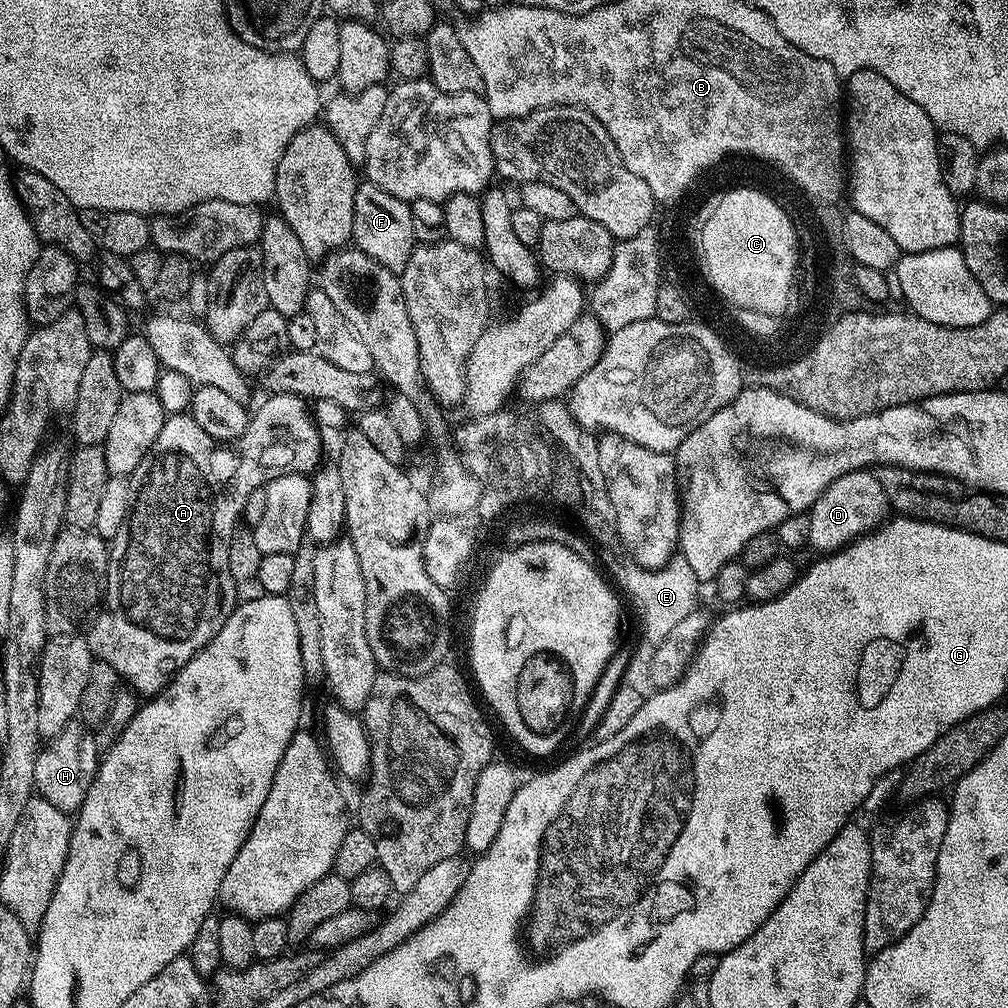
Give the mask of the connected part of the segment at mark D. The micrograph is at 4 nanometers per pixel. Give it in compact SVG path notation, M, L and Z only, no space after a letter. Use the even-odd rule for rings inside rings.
M868 470L842 474L842 478L834 478L834 482L830 482L826 490L822 490L822 494L806 513L810 522L808 544L816 547L820 554L838 552L859 540L861 536L876 531L885 523L889 512L886 494L882 492L875 474Z

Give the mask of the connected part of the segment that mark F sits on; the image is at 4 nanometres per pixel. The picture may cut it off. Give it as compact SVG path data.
M361 183L354 194L352 240L355 247L365 252L374 262L389 268L391 272L403 273L416 244L409 201L394 198L394 194L386 194L386 190L373 184Z

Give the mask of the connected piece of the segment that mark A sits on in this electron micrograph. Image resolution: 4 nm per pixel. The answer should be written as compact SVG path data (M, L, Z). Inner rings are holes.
M290 393L272 394L267 399L260 412L268 416L268 424L256 418L248 422L248 432L252 434L268 428L265 448L260 444L241 443L241 448L235 452L232 449L235 447L210 438L190 414L169 415L146 458L142 458L132 475L127 477L130 499L126 535L111 541L108 550L108 578L102 607L94 616L95 643L104 644L103 660L114 666L117 677L123 683L125 680L128 683L125 685L141 697L151 698L157 692L163 692L182 666L186 666L186 662L222 630L226 618L230 618L236 609L236 581L231 578L227 552L229 539L236 535L244 515L246 498L256 488L265 487L269 480L291 472L312 474L322 463L322 432L313 413L304 409L305 401Z

